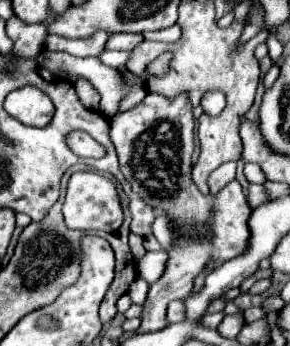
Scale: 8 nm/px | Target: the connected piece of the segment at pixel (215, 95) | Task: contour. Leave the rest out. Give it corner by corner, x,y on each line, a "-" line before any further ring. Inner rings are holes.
210,90
202,96
202,108
208,116
218,116
226,106
226,96
220,90

